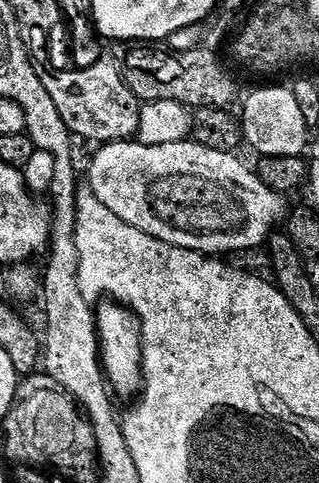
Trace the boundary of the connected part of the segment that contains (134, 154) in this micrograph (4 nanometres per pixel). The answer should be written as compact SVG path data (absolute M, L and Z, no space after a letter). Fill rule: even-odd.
M126 140L124 142L104 143L98 150L101 151L94 156L93 163L89 166L88 189L92 190L96 198L105 204L111 212L115 212L115 216L119 216L119 220L123 220L127 224L131 224L135 228L139 228L143 232L147 232L172 246L178 246L184 250L198 250L198 252L206 256L229 256L225 254L233 254L236 250L253 250L256 246L264 247L268 243L270 234L280 227L277 225L280 222L282 225L286 221L286 199L271 188L267 188L267 184L263 184L250 167L248 170L239 159L233 158L237 156L232 153L207 148L203 144L196 142L196 140L186 140L179 144L155 144L154 146L148 146L136 140Z

